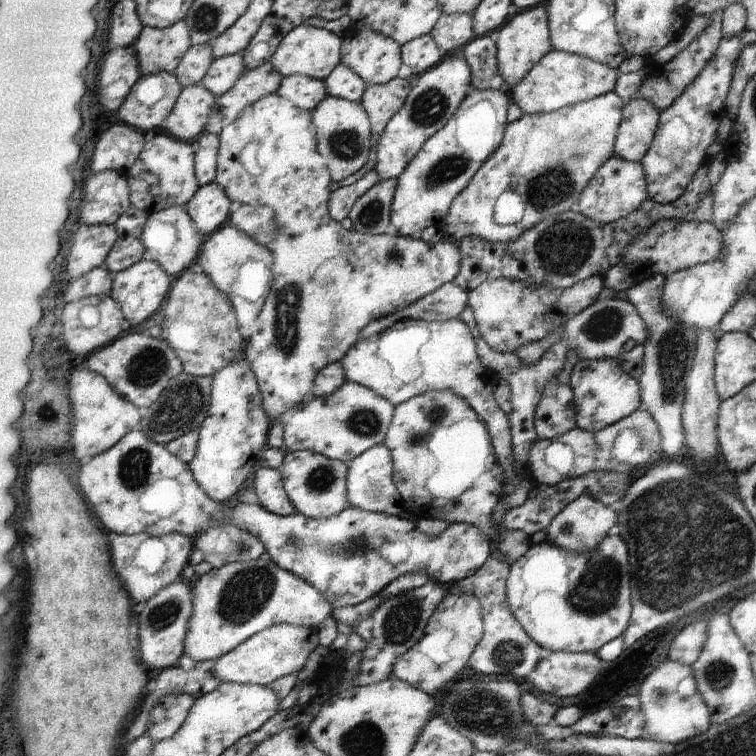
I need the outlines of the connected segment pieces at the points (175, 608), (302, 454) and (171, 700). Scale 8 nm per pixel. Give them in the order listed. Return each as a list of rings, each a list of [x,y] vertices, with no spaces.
[[[192,580],[174,581],[158,594],[152,597],[150,602],[146,602],[146,608],[138,614],[138,640],[140,640],[140,658],[144,652],[144,662],[154,668],[152,674],[161,670],[175,667],[178,660],[183,655],[183,644],[189,618],[193,611],[193,590]]]
[[[310,451],[287,452],[277,468],[290,502],[301,515],[313,519],[327,519],[351,506],[347,497],[347,463]]]
[[[172,691],[162,698],[160,702],[156,701],[156,704],[150,711],[144,736],[150,737],[155,743],[176,734],[176,731],[186,720],[187,714],[190,712],[194,701],[195,698],[192,695],[181,693],[180,691]]]

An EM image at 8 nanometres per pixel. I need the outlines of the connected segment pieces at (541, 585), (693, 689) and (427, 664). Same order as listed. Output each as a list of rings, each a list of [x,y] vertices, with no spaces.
[[[615,532],[593,551],[582,554],[565,551],[546,542],[531,547],[512,566],[507,578],[509,609],[526,634],[542,648],[553,651],[585,653],[598,650],[607,642],[621,636],[631,619],[631,576],[628,547]]]
[[[667,658],[656,666],[640,685],[637,697],[641,702],[646,738],[654,741],[680,744],[704,734],[712,725],[707,704],[698,692],[692,667],[681,662]]]
[[[448,592],[429,618],[423,637],[412,648],[400,655],[394,663],[393,676],[391,678],[403,680],[423,690],[426,694],[432,695],[433,692],[444,688],[447,682],[458,678],[458,673],[467,664],[470,655],[474,652],[478,642],[481,641],[483,634],[484,623],[480,601],[474,595]]]

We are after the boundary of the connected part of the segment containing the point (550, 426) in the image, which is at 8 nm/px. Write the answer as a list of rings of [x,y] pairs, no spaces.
[[[557,377],[545,386],[542,398],[539,400],[535,410],[534,426],[536,434],[540,439],[550,440],[566,434],[577,427],[573,390],[569,384],[560,384]]]

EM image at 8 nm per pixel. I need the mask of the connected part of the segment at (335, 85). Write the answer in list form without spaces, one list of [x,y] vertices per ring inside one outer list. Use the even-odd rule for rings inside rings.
[[[342,63],[338,64],[323,81],[328,95],[350,102],[360,102],[367,87],[362,78]]]

